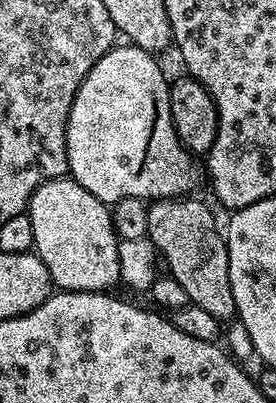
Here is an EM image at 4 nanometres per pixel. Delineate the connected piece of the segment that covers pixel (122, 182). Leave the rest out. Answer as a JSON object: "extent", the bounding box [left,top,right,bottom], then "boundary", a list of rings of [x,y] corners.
{"extent":[66,43,194,203],"boundary":[[[129,43],[115,44],[96,64],[92,67],[92,71],[88,71],[88,75],[84,79],[84,83],[76,91],[74,102],[70,108],[68,115],[68,123],[66,124],[66,168],[69,176],[74,178],[76,183],[80,183],[80,187],[84,187],[84,191],[92,191],[92,195],[96,195],[96,199],[107,203],[113,203],[120,199],[128,199],[129,197],[140,197],[143,199],[165,199],[168,197],[180,197],[191,192],[190,188],[194,185],[194,161],[190,150],[185,149],[181,139],[176,135],[174,124],[172,123],[172,115],[170,114],[170,87],[171,82],[166,81],[166,77],[162,74],[162,69],[157,65],[155,58],[149,53],[145,53],[139,49],[137,45]]]}

